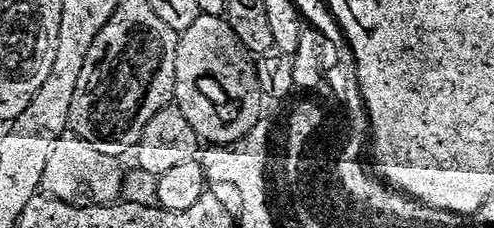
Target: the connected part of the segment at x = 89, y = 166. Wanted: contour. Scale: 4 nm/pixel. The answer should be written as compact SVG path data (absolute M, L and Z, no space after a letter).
M59 136L54 150L50 150L50 158L46 158L43 191L58 200L69 202L103 204L119 201L126 171L125 165L120 163L117 157L94 150L94 146L90 146L90 142L86 142L80 136Z

